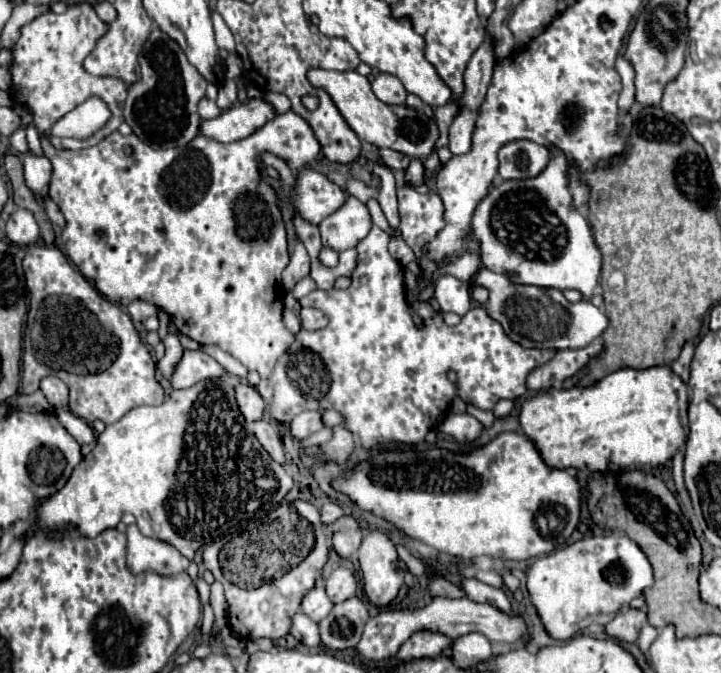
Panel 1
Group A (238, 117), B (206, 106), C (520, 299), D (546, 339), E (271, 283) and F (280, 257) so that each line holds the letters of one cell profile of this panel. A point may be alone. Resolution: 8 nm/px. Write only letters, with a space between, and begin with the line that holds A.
A
B
C D
E F

